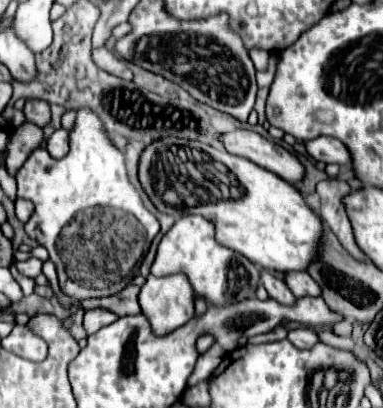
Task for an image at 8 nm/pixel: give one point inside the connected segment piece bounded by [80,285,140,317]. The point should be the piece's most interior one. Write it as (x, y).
(126, 302)

